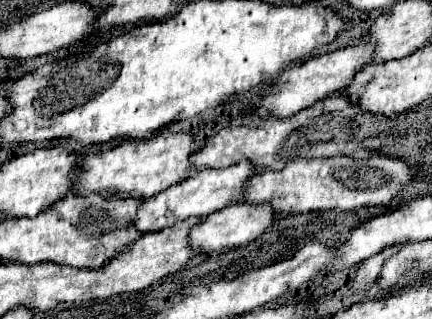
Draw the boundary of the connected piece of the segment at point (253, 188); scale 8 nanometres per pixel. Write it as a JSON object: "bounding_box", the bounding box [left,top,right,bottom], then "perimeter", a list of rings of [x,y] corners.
{"bounding_box":[243,156,411,212],"perimeter":[[[349,156],[335,158],[297,158],[283,170],[253,174],[243,190],[245,204],[271,204],[277,212],[309,212],[309,210],[351,210],[361,206],[389,204],[401,186],[411,178],[411,170],[401,160],[367,158],[353,160]]]}

